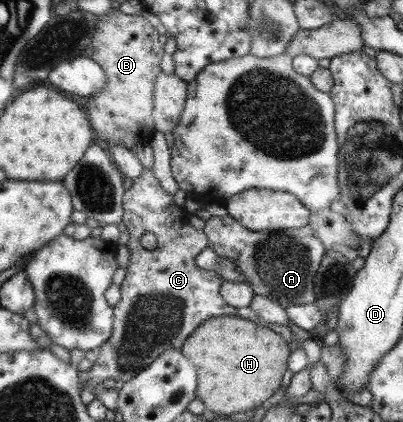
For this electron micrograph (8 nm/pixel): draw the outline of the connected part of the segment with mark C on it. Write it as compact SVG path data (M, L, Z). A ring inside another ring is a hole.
M147 168L132 181L132 187L125 191L123 224L129 234L129 240L125 245L129 252L129 262L125 279L119 286L120 299L113 307L116 317L111 336L100 347L95 362L87 371L86 387L81 393L81 402L84 402L85 406L95 398L95 390L92 388L105 378L127 382L156 361L165 351L172 349L180 351L188 336L199 328L201 322L215 317L237 315L236 307L229 306L220 294L220 285L223 282L221 276L203 271L196 266L195 258L199 256L201 250L208 247L208 236L203 230L192 228L187 212L183 207L175 206L171 195L159 186L159 181ZM144 233L151 233L156 237L155 250L149 251L140 246L140 237Z

